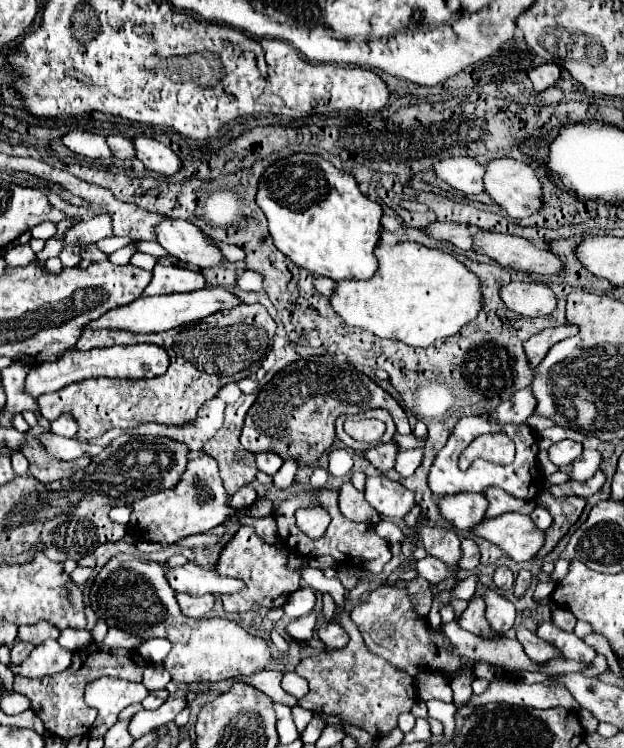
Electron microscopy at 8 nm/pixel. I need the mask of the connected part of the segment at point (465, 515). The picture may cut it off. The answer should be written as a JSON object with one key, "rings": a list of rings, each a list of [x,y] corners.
{"rings":[[[471,492],[445,496],[439,500],[439,510],[449,522],[453,522],[455,528],[471,532],[475,530],[477,522],[485,520],[487,498],[483,494],[471,494]]]}

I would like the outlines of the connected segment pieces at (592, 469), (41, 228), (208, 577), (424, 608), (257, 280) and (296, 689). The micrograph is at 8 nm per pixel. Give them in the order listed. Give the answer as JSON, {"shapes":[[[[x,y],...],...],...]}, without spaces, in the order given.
{"shapes":[[[[585,448],[583,454],[571,464],[571,474],[569,474],[569,478],[571,478],[571,480],[585,482],[585,480],[589,480],[589,478],[599,470],[601,462],[603,462],[601,452],[597,452],[595,448]]],[[[41,222],[39,226],[35,226],[31,230],[33,238],[41,238],[41,240],[47,240],[49,238],[49,232],[57,232],[57,226],[53,222]]],[[[187,562],[185,566],[173,572],[165,570],[165,576],[175,592],[185,592],[191,596],[199,596],[207,592],[209,594],[235,594],[237,590],[243,590],[245,586],[245,582],[241,580],[215,574],[213,570],[207,570],[193,562]]],[[[417,576],[416,579],[406,583],[409,598],[415,604],[415,610],[421,616],[427,616],[432,606],[431,587],[433,586],[427,580]]],[[[245,270],[239,280],[237,280],[237,286],[241,290],[261,290],[263,288],[263,276],[253,272],[253,270]]],[[[285,672],[283,674],[283,680],[281,680],[281,688],[285,692],[289,692],[291,696],[295,696],[297,700],[301,700],[305,694],[307,694],[307,682],[297,676],[295,672]]]]}

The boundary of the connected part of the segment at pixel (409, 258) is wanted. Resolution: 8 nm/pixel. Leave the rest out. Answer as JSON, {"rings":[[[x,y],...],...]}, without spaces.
{"rings":[[[419,242],[377,246],[379,270],[369,280],[339,282],[331,304],[349,324],[379,338],[393,338],[409,346],[431,346],[439,338],[457,334],[483,308],[479,278],[453,254],[427,248]]]}

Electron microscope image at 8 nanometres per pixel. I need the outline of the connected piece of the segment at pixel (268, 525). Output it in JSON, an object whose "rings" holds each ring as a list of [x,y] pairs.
{"rings":[[[241,518],[239,520],[239,524],[243,524],[243,526],[253,526],[255,528],[255,532],[265,540],[265,542],[269,542],[269,544],[275,544],[279,538],[277,538],[277,526],[275,526],[275,518],[259,518],[259,520],[255,520],[255,518]]]}

